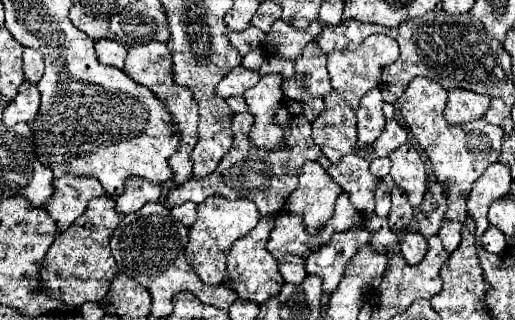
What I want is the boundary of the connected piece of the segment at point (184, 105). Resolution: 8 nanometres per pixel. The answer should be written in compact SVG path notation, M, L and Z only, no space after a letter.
M148 42L144 46L130 46L128 48L128 56L126 56L126 66L124 72L138 84L144 84L146 88L150 88L166 106L166 110L172 114L172 122L176 124L178 132L180 132L180 146L178 152L170 156L168 164L172 168L172 182L174 184L184 184L192 178L192 160L190 160L190 152L198 140L198 108L194 102L194 96L190 92L190 88L178 86L172 80L172 56L166 48L166 44L162 42Z

